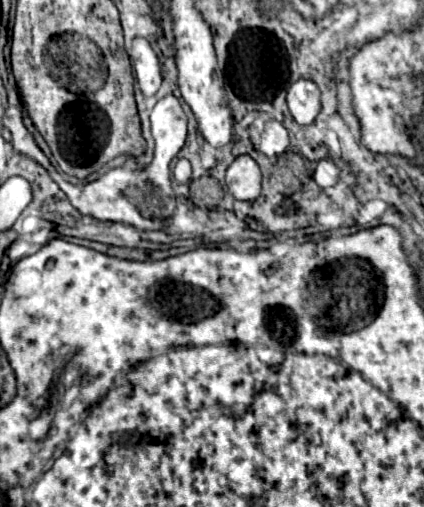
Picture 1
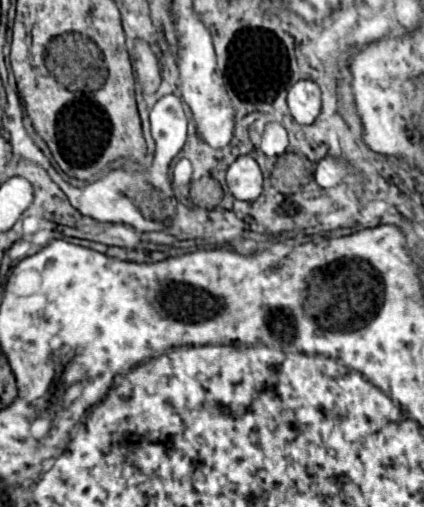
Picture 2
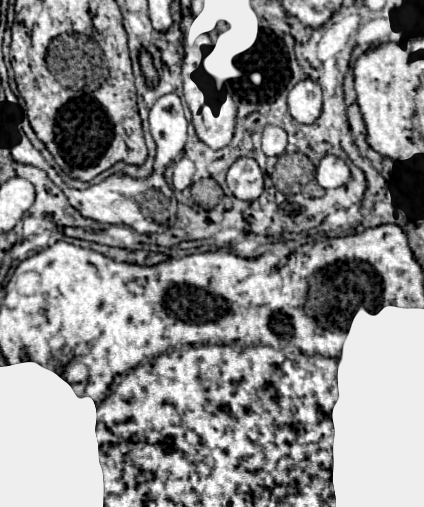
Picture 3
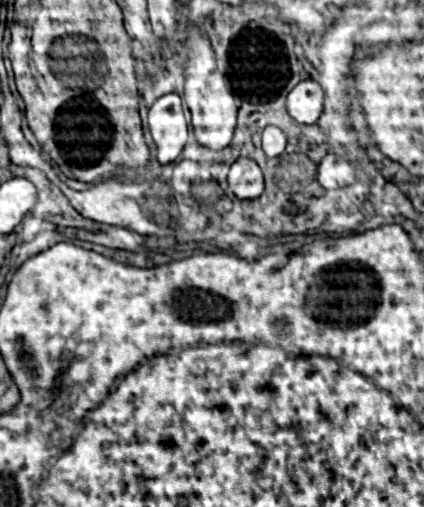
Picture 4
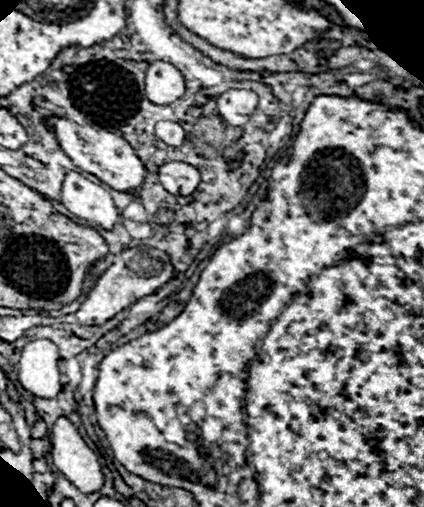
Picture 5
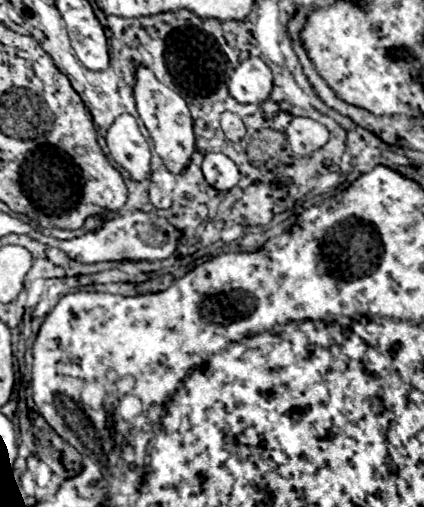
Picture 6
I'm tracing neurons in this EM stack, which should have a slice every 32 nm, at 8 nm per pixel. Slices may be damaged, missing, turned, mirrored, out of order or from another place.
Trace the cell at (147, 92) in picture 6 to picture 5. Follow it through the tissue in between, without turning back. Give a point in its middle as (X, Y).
(112, 158)

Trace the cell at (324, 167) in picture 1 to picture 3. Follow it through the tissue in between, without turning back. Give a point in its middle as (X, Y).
(333, 173)

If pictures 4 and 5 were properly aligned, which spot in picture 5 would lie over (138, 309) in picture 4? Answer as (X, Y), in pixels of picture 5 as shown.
(203, 346)

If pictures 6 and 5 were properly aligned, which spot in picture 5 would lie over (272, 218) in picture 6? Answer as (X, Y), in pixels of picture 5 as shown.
(247, 194)

